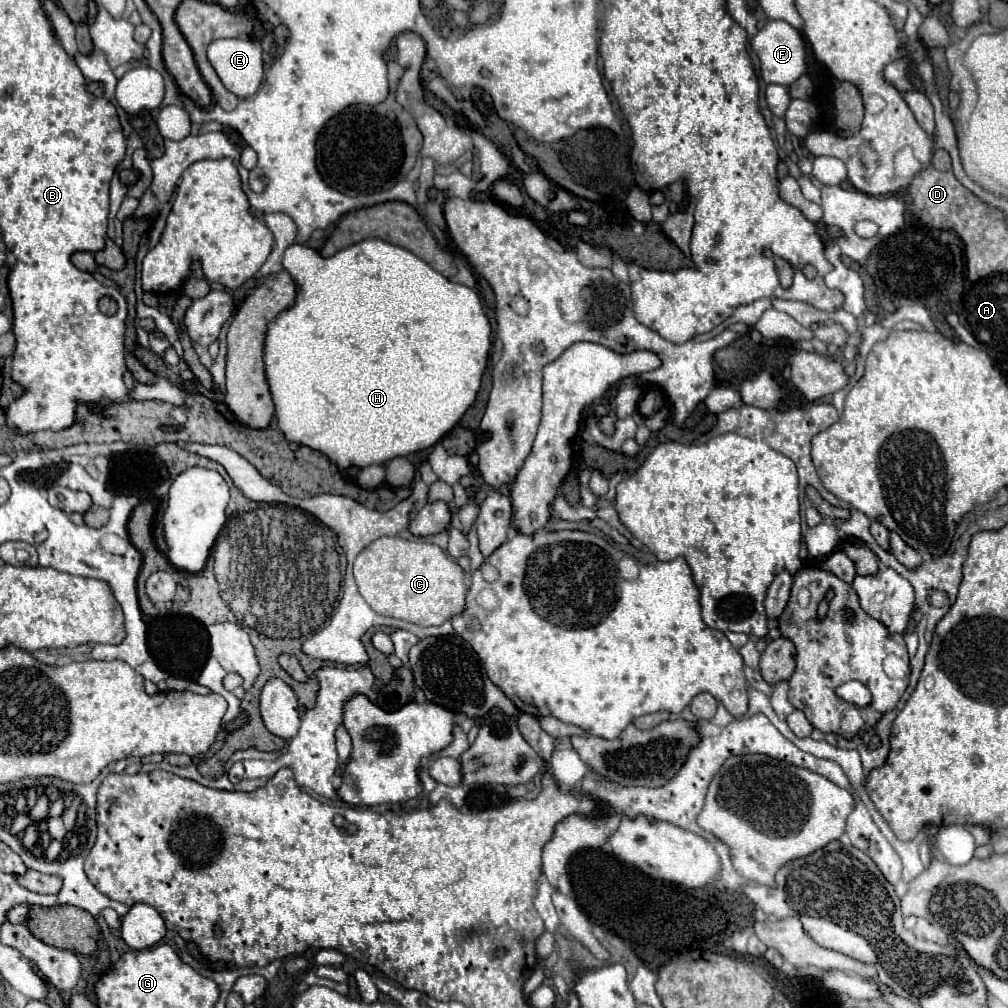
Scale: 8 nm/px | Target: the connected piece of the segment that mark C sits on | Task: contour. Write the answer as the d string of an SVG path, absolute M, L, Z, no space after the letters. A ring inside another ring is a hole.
M399 536L377 538L377 542L371 542L357 554L353 574L359 594L377 614L401 618L419 626L439 626L449 616L461 612L465 604L467 586L463 570L439 546L429 542L405 540Z

